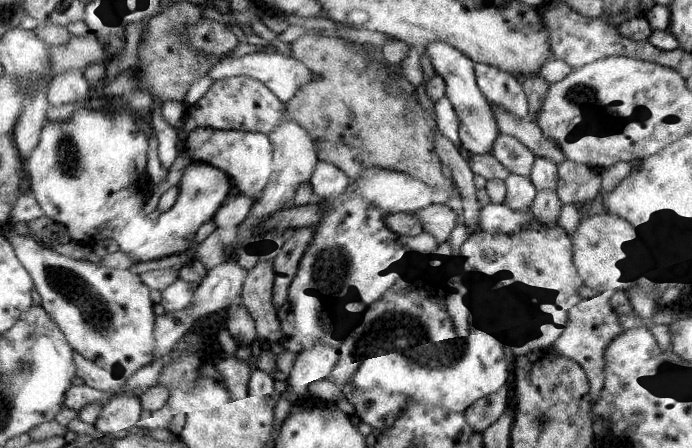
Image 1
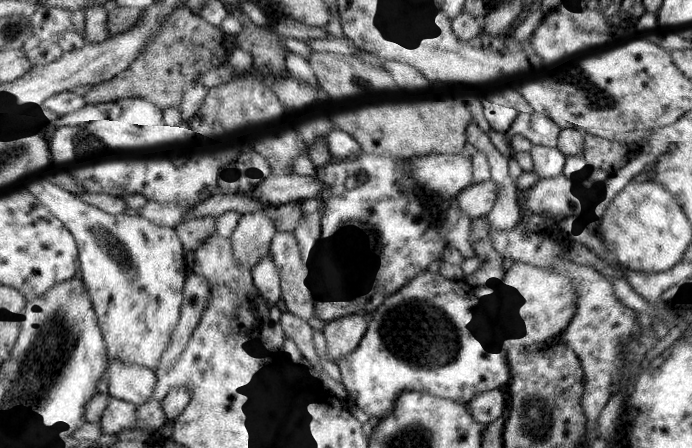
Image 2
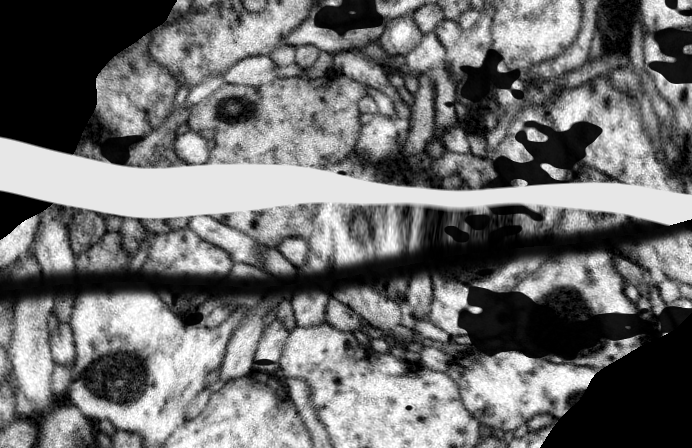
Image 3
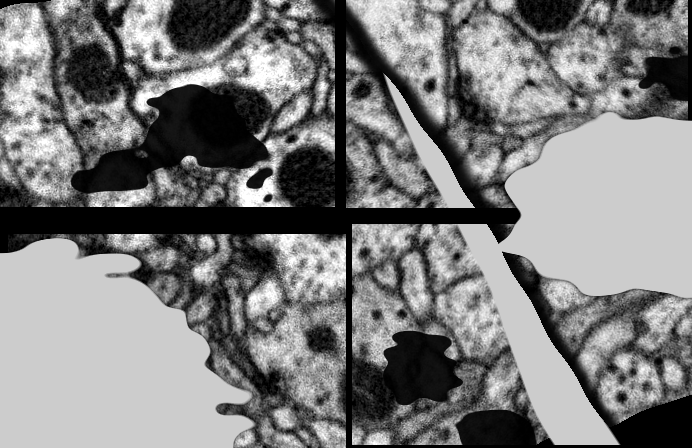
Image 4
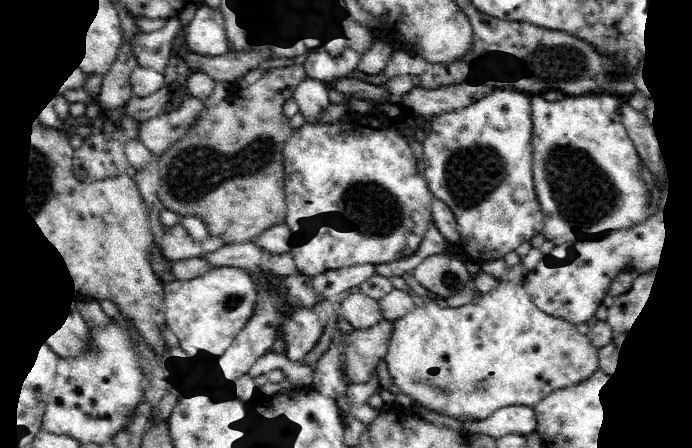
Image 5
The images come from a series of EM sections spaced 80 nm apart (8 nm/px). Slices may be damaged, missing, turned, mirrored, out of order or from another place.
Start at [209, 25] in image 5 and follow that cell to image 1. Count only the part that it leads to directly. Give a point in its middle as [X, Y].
[499, 87]

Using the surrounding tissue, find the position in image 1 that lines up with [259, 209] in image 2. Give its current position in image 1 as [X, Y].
[234, 252]

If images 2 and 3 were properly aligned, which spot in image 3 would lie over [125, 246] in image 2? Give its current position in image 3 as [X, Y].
[224, 427]

